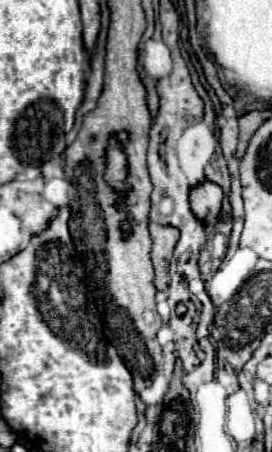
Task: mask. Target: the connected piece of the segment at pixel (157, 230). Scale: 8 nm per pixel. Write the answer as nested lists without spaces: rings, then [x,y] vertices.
[[[150,222],[150,236],[152,236],[152,264],[154,264],[154,286],[158,290],[168,290],[170,276],[168,276],[168,262],[172,250],[180,238],[180,230],[176,226],[162,226]]]

